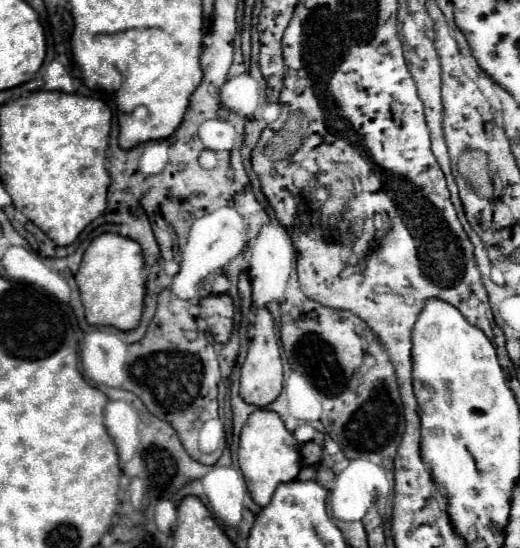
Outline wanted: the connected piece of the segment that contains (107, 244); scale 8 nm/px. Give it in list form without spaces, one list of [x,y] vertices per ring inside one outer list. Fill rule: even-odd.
[[[116,233],[96,237],[84,251],[80,271],[76,273],[76,283],[86,309],[86,321],[90,325],[110,325],[120,331],[138,327],[142,317],[146,277],[142,249],[136,241]]]

